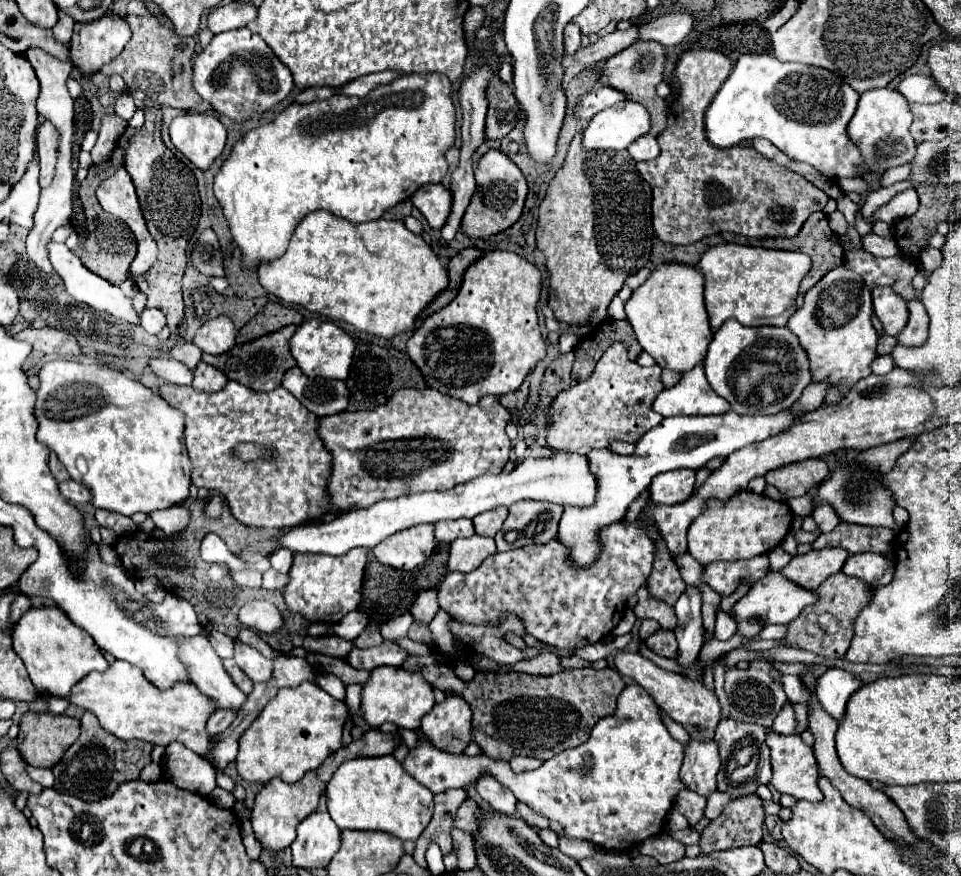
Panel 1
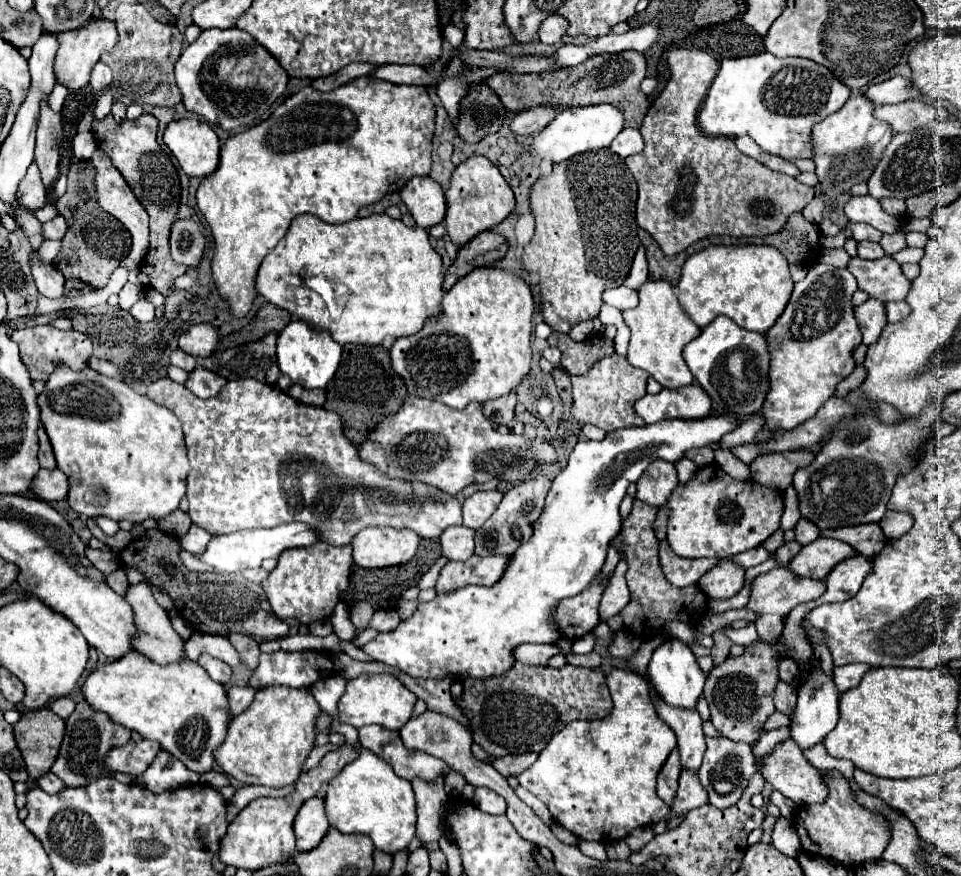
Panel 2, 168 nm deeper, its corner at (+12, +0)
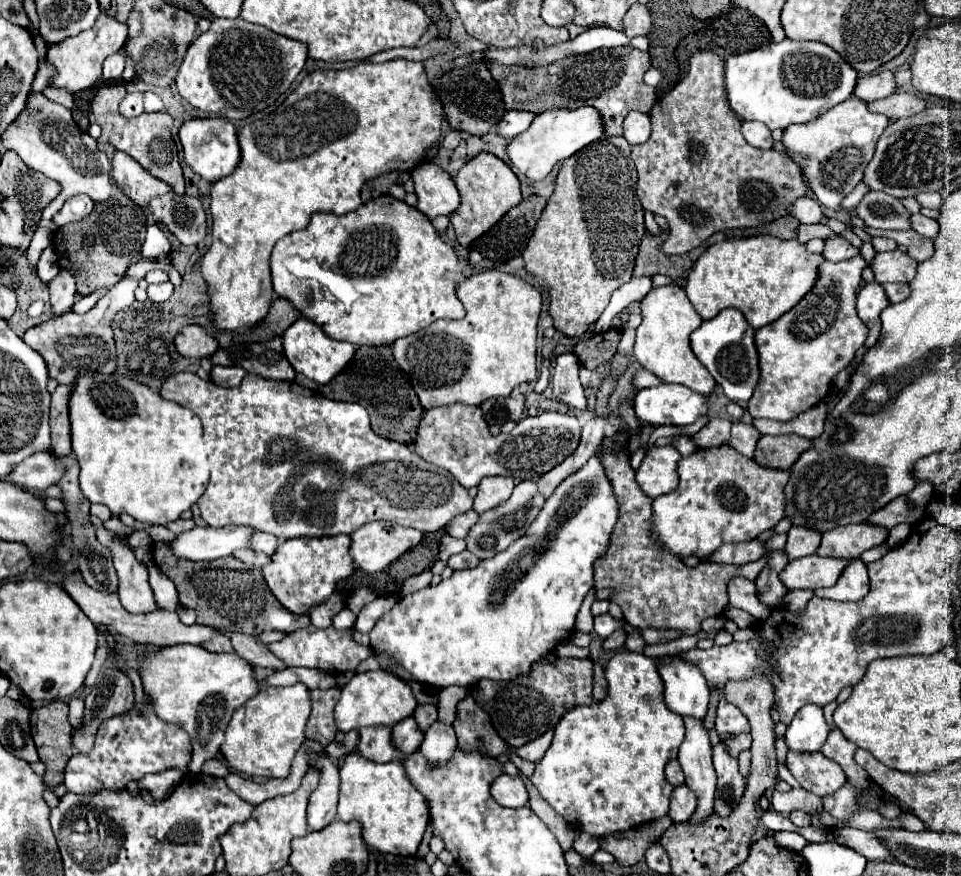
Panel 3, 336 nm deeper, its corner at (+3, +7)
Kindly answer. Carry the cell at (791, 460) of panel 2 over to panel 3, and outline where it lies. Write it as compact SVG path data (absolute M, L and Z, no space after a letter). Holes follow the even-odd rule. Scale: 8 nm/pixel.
M762 435L754 461L762 467L790 471L798 457L808 449L812 449L812 441L800 435Z

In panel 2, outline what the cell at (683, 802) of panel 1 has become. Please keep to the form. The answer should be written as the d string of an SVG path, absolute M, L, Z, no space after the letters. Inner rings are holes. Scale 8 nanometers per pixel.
M677 748L669 754L667 762L663 764L659 776L657 776L657 796L671 804L671 798L677 792L677 784L679 784L679 774L681 774L681 766L679 766L679 754Z

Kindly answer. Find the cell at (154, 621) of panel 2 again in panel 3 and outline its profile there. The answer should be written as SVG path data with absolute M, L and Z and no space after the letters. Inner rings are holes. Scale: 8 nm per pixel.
M96 521L96 537L102 545L106 545L112 551L114 567L120 577L118 595L122 601L122 607L128 613L150 613L160 609L154 593L148 583L148 573L142 563L136 561L134 551L118 541L114 541L112 531L102 527L102 521Z

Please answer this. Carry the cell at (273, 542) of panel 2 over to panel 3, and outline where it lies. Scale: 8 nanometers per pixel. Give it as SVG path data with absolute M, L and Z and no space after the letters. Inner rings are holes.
M194 527L180 533L174 543L170 543L174 555L190 561L214 561L232 557L238 549L248 549L252 543L254 527Z

